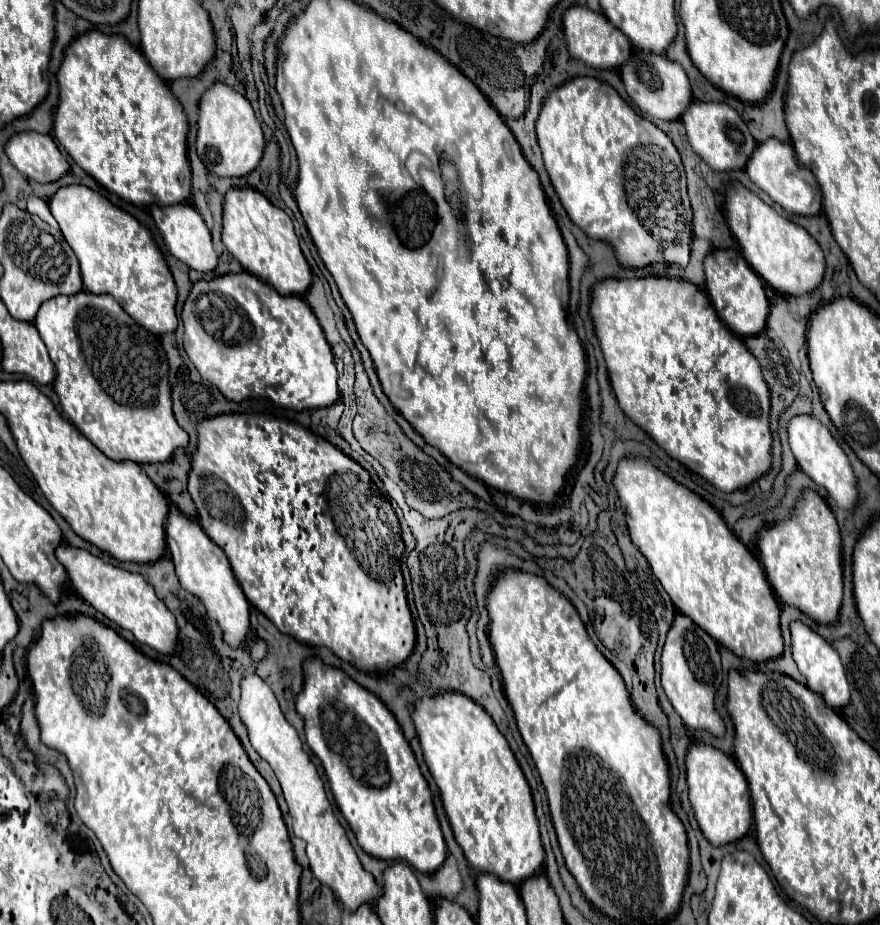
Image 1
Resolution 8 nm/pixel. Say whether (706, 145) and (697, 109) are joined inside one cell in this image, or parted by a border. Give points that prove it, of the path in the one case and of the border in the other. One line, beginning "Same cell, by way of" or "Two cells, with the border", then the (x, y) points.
Same cell, by way of (698, 142)

